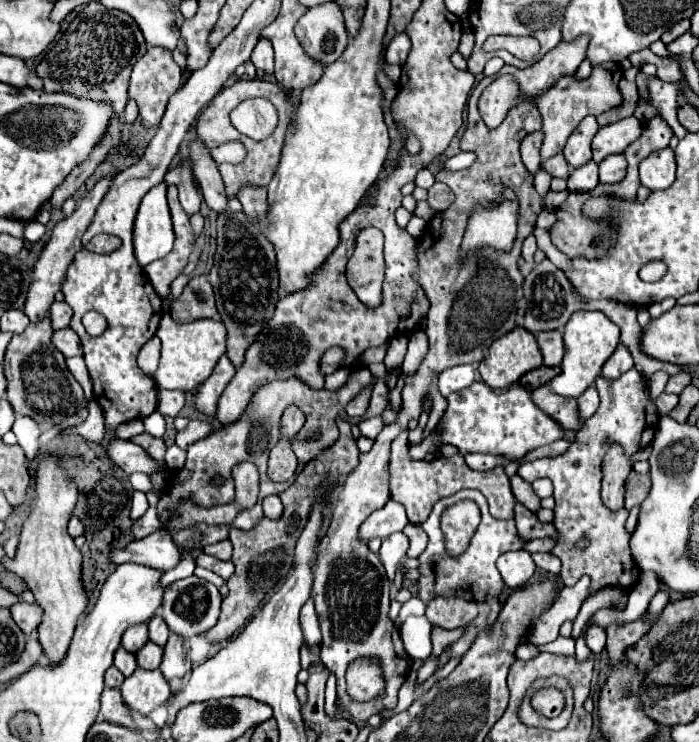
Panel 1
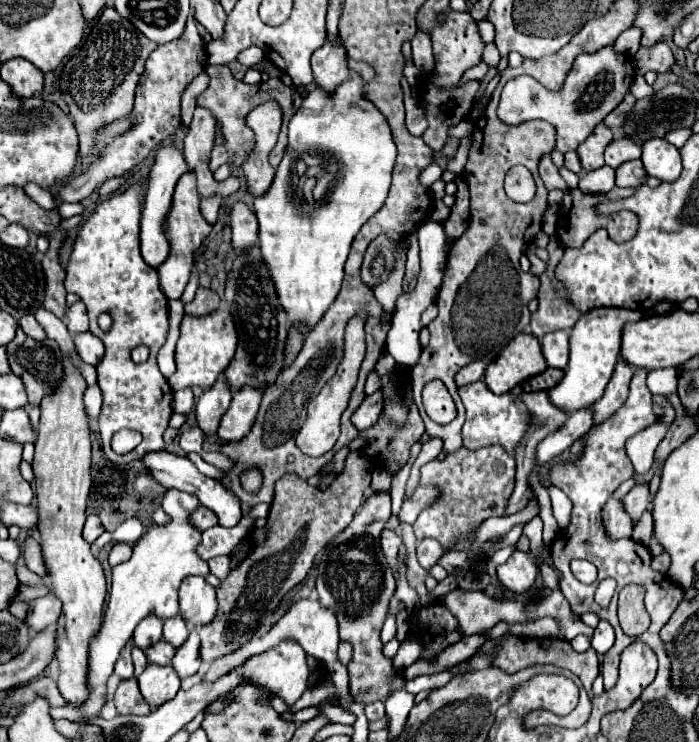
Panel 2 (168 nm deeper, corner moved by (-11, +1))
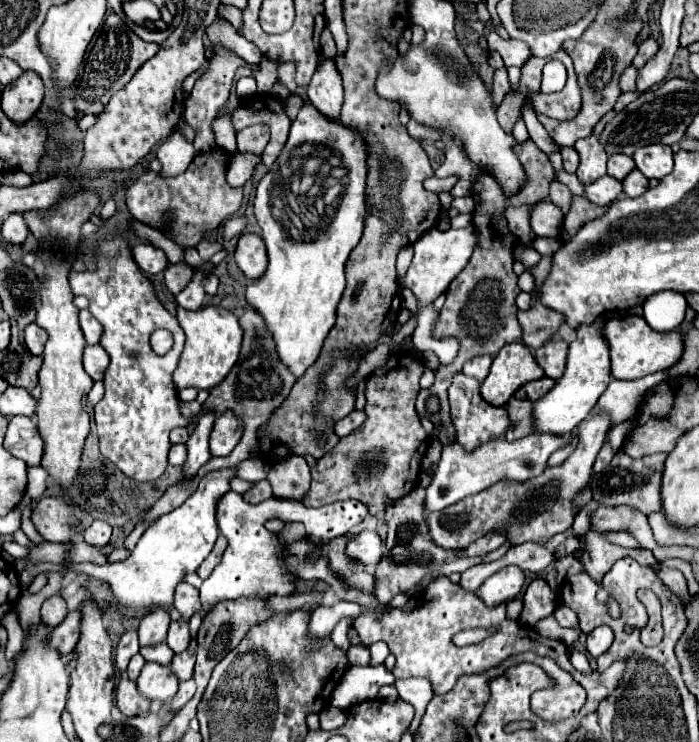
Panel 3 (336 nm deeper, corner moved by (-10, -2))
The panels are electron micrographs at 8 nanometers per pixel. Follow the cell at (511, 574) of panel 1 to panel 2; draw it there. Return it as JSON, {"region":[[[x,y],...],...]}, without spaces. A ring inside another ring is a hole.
{"region":[[[514,551],[512,557],[498,567],[500,583],[512,593],[526,593],[538,575],[538,563],[530,553]]]}

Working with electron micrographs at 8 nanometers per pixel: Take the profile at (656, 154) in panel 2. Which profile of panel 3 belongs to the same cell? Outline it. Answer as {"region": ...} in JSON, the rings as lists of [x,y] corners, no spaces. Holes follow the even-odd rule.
{"region":[[[663,144],[643,146],[633,154],[633,160],[635,160],[635,168],[647,178],[661,180],[663,176],[671,174],[671,170],[673,170],[671,146],[663,146]]]}

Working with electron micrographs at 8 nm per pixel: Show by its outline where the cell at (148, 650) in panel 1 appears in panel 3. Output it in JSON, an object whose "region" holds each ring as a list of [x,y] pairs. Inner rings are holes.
{"region":[[[163,642],[163,644],[157,644],[157,646],[145,646],[145,648],[141,648],[141,656],[143,656],[147,662],[157,662],[157,664],[169,666],[169,664],[171,664],[171,658],[173,658],[175,654],[173,654],[173,650]]]}

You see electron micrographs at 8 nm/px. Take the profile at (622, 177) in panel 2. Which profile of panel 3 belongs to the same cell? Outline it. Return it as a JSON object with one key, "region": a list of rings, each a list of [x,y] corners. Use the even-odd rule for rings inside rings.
{"region":[[[633,170],[625,180],[623,180],[623,190],[627,196],[631,198],[637,198],[641,194],[645,194],[649,188],[649,180],[639,172],[639,170]]]}

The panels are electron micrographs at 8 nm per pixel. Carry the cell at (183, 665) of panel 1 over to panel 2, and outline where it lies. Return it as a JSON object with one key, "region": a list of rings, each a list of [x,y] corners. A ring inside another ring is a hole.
{"region":[[[196,631],[190,633],[190,637],[176,649],[176,655],[172,659],[172,667],[176,669],[180,679],[192,677],[200,669],[200,637]]]}

